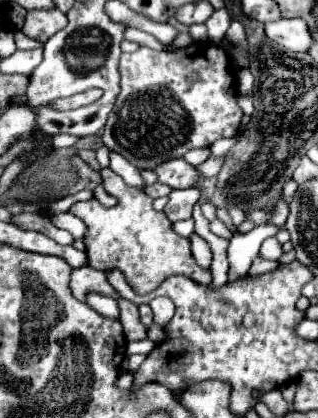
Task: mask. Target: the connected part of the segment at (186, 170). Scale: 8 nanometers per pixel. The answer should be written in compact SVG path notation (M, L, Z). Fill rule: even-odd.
M183 159L165 161L165 163L157 165L157 169L153 169L153 171L157 175L157 181L169 185L171 189L191 187L199 179L197 171L189 163L185 163Z

